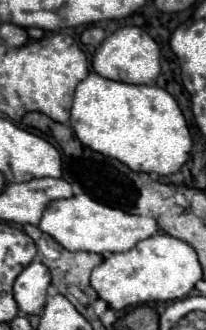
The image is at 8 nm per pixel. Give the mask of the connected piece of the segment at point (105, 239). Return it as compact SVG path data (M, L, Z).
M76 195L72 199L52 201L46 207L46 213L42 215L38 229L52 235L68 251L90 251L90 253L124 253L130 251L138 241L162 233L156 219L130 215L122 209L102 205L88 195Z

